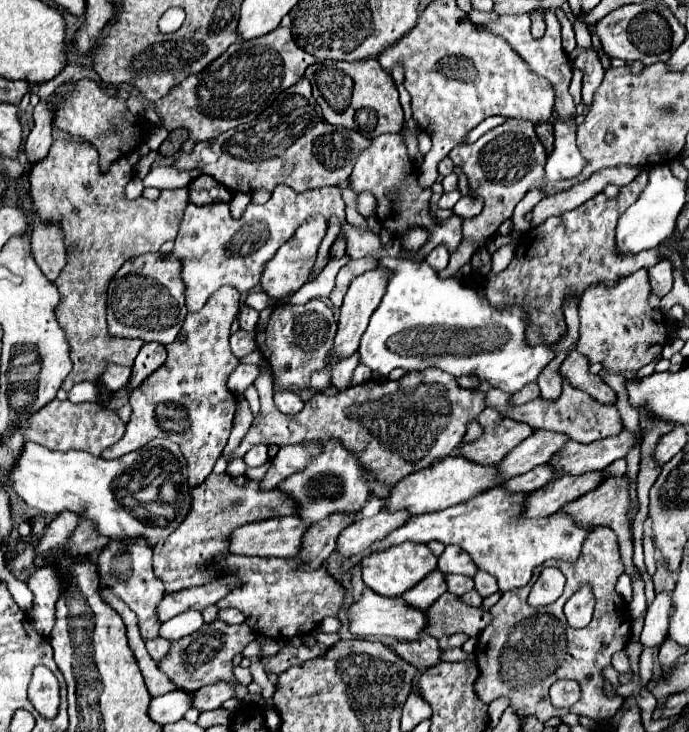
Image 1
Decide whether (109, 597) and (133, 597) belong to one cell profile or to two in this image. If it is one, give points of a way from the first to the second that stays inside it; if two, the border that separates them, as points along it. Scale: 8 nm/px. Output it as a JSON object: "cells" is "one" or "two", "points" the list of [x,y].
{"cells":"two","points":[[101,586],[109,587],[136,614],[136,617],[138,618],[138,627],[141,636],[146,641]]}

